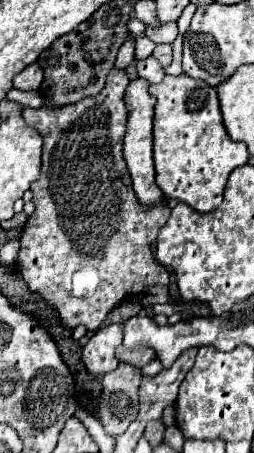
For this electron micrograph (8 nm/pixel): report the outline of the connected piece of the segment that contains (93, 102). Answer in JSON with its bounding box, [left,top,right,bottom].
[17,68,171,330]

